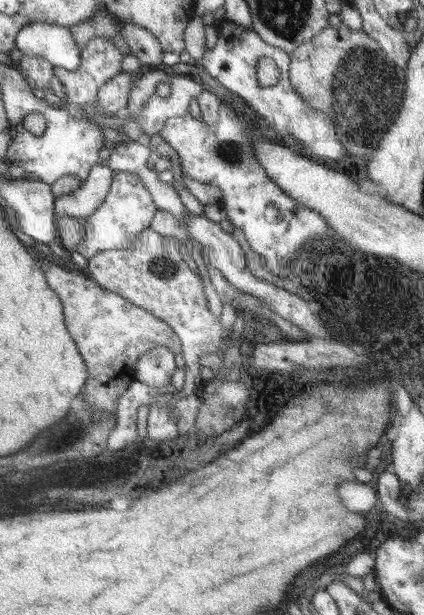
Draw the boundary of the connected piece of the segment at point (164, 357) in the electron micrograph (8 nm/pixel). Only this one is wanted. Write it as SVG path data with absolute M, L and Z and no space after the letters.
M156 346L136 361L134 375L150 387L162 388L172 381L176 367L175 354L166 346Z

